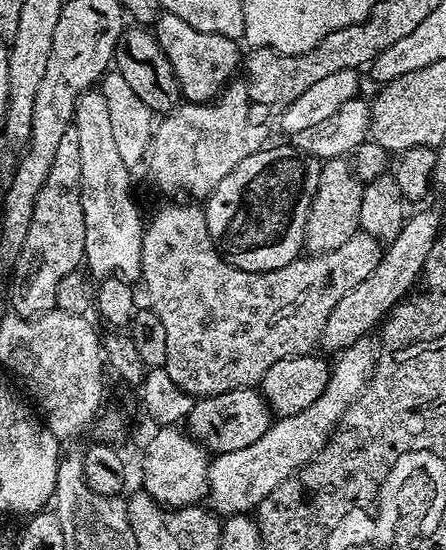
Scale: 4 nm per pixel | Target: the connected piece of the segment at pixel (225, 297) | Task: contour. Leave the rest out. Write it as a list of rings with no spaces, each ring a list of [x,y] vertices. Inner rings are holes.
[[[186,203],[190,204],[162,204],[145,221],[142,229],[142,279],[140,284],[141,287],[146,287],[146,296],[150,299],[148,307],[151,312],[156,314],[156,318],[160,318],[166,337],[168,337],[168,358],[164,365],[168,378],[172,378],[172,382],[176,382],[176,386],[180,386],[180,390],[184,390],[189,396],[195,398],[261,385],[264,374],[268,374],[268,370],[274,363],[289,356],[304,356],[313,353],[319,347],[324,326],[328,326],[328,314],[332,314],[332,310],[336,310],[336,302],[340,302],[340,298],[344,298],[344,294],[348,294],[348,290],[356,290],[356,286],[360,286],[360,282],[364,282],[368,278],[368,274],[372,274],[372,270],[376,270],[376,266],[382,261],[383,245],[371,238],[368,233],[359,230],[352,238],[348,238],[344,242],[344,246],[336,246],[336,250],[331,252],[310,254],[305,257],[307,260],[299,258],[288,266],[267,272],[240,270],[228,263],[212,242],[212,234],[208,234],[205,211],[199,205],[198,208],[194,205],[197,203]]]

